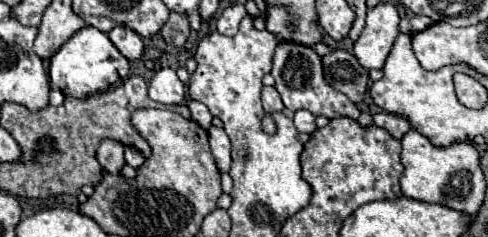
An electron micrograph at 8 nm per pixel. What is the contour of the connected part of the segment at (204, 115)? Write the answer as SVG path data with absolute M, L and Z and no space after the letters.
M190 100L188 102L188 108L190 108L190 112L192 112L192 120L194 122L198 122L202 128L210 128L210 120L212 120L212 114L210 114L210 110L202 104L202 102L196 102L196 100Z

